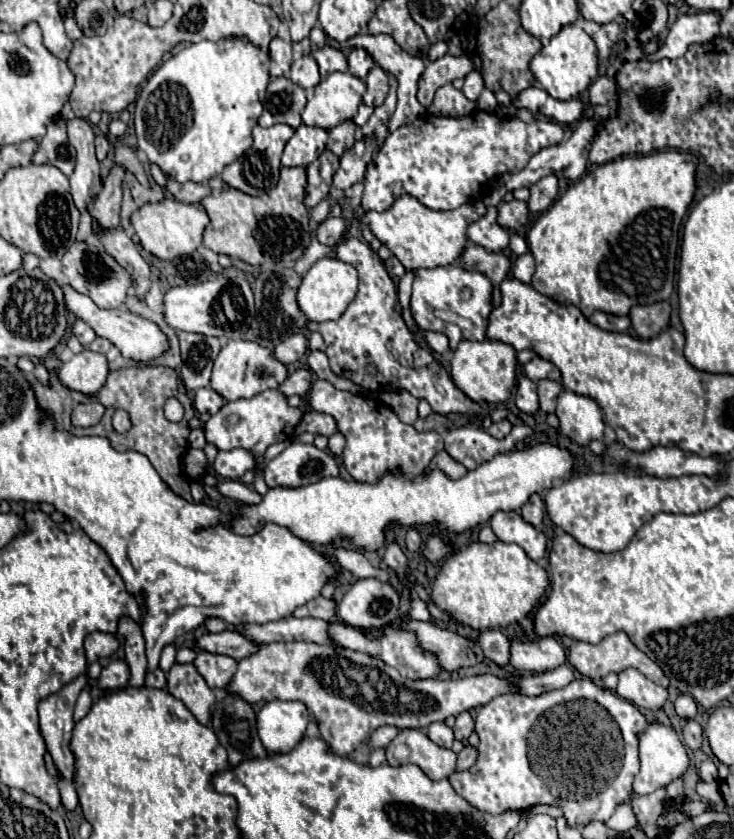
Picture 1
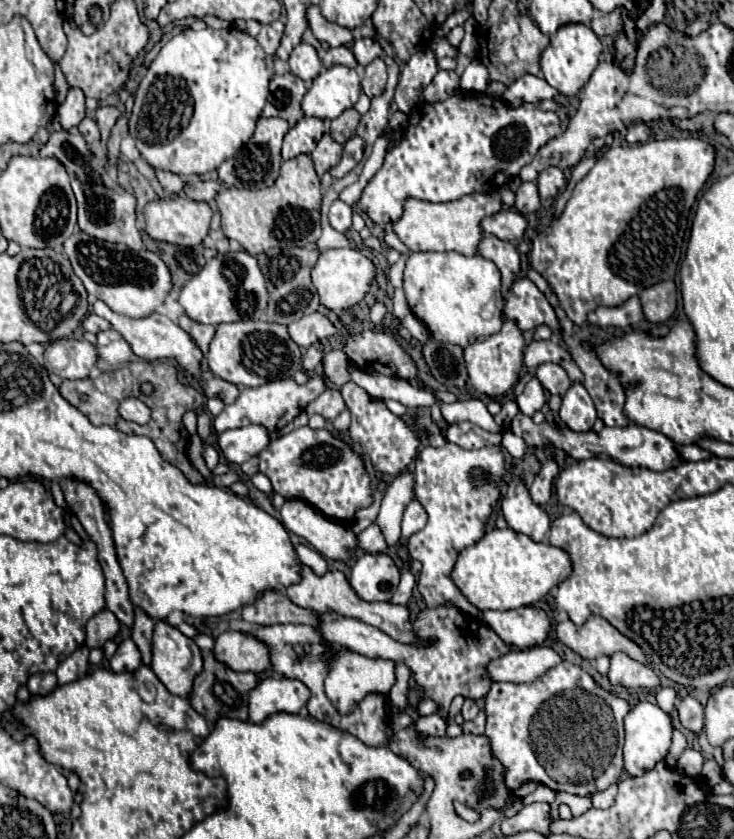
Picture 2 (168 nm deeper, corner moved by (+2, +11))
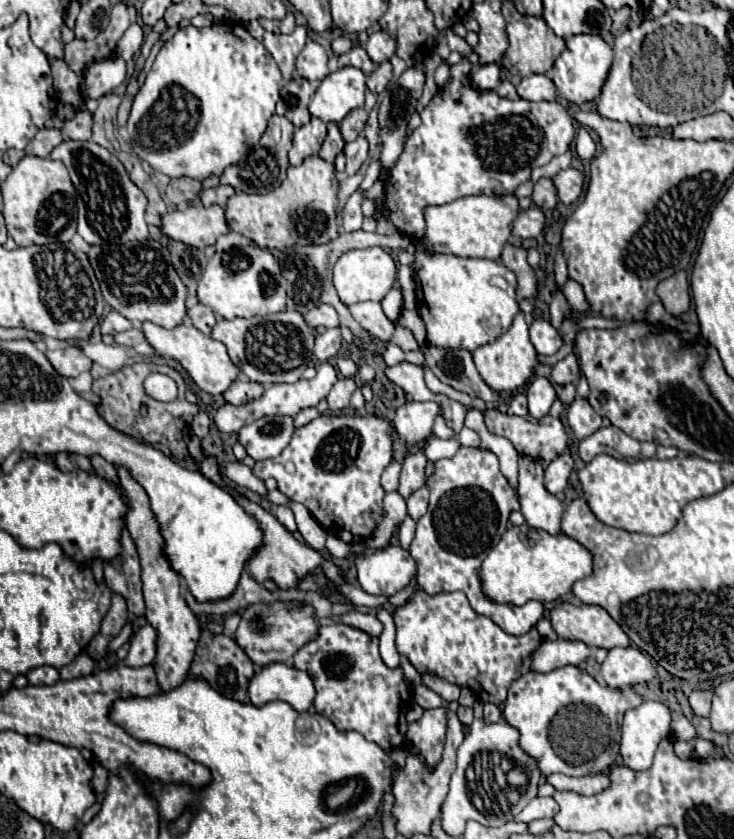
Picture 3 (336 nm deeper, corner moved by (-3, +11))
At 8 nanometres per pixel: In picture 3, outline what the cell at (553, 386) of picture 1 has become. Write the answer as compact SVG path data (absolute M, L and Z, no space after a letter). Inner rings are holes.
M575 354L565 356L561 362L557 362L551 368L551 382L565 386L565 384L575 384L579 380L579 364Z

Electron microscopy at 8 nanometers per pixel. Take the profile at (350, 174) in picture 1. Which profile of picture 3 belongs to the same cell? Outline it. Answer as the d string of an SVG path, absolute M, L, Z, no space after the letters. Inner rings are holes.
M361 134L357 140L345 144L345 150L343 150L343 152L345 152L345 158L347 158L347 168L345 168L345 172L347 172L349 176L353 176L353 174L361 168L361 164L368 159L368 150L369 143L363 134Z

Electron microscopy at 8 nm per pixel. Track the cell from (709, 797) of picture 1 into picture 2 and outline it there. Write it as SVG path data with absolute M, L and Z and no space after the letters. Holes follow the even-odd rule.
M686 748L680 754L680 760L678 760L676 768L682 768L682 772L688 774L688 776L698 776L702 772L702 764L704 764L702 754L698 750L694 750L694 748Z

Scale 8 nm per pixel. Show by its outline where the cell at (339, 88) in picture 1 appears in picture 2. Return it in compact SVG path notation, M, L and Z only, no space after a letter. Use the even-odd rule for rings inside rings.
M332 66L314 78L312 88L302 100L302 110L306 116L334 120L358 102L361 92L356 70L348 66Z

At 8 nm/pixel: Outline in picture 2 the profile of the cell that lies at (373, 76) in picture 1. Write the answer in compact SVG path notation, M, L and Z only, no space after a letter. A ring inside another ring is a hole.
M376 58L365 67L365 75L361 81L362 91L369 98L373 98L382 94L384 86L386 86L386 64L382 58Z

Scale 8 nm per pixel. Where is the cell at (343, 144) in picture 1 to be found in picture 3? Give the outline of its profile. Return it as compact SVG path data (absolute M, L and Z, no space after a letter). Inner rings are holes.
M355 108L355 110L351 110L351 112L339 122L343 140L345 140L345 142L353 142L359 134L363 134L365 122L367 122L367 112L365 112L363 108Z

